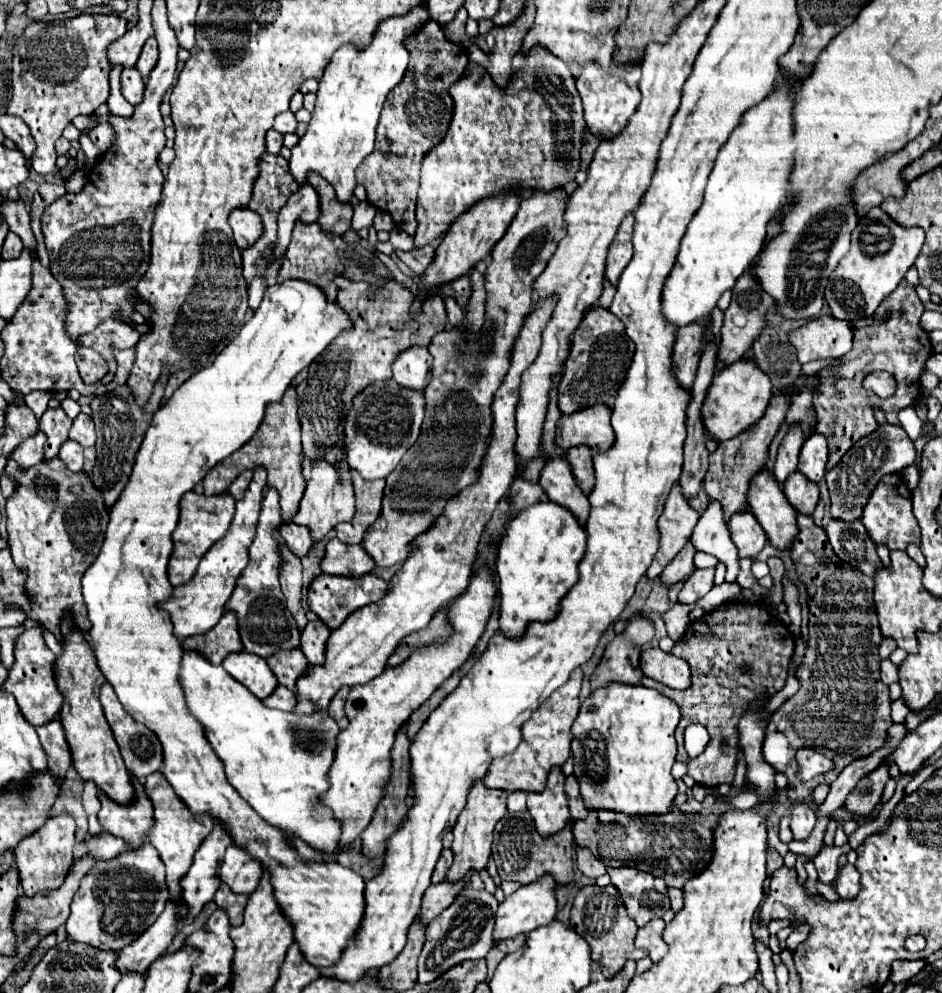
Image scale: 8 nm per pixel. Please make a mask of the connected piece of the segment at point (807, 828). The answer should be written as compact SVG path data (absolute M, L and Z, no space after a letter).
M791 803L789 807L791 815L791 831L795 839L805 839L813 831L813 825L817 821L817 813L811 803Z

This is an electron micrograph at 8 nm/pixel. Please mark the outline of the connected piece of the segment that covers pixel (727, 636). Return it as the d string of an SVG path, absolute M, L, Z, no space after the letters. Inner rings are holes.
M729 601L713 609L707 617L693 621L685 635L675 643L673 655L683 657L691 665L691 687L685 691L669 689L647 677L641 679L645 687L655 687L669 699L673 699L681 709L681 723L675 731L677 737L677 761L687 765L687 775L693 777L703 787L717 787L721 783L731 783L735 777L737 763L737 721L745 707L751 705L759 695L777 693L783 689L787 679L787 665L793 655L795 639L785 623L773 619L767 607L761 603L741 603ZM691 723L701 723L707 727L711 741L705 751L689 759L683 747L683 731Z

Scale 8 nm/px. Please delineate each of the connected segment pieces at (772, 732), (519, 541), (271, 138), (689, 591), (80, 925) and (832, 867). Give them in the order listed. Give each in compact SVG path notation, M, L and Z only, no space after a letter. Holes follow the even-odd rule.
M797 515L797 527L799 527L799 533L793 541L793 559L797 565L797 577L807 585L807 593L809 593L809 611L811 611L809 639L807 639L807 651L805 651L803 663L797 669L801 687L791 699L787 699L771 715L773 719L769 721L769 729L763 743L765 761L789 777L789 787L791 787L789 801L803 801L805 797L811 795L811 791L819 783L833 783L845 765L881 747L885 739L885 731L893 725L891 709L889 709L891 705L889 687L879 677L881 657L877 649L883 637L881 637L881 631L877 629L877 613L873 609L873 579L865 577L859 569L845 565L845 561L841 561L833 553L823 527L815 525L813 515ZM807 553L813 555L811 563L803 561L803 555ZM803 747L819 751L825 757L829 757L833 761L833 769L813 777L807 783L801 781L795 753Z
M547 497L523 509L507 523L497 555L497 577L499 577L499 591L501 591L499 629L507 637L519 637L525 631L527 623L531 621L551 621L557 615L561 597L577 583L577 565L585 555L585 547L587 547L585 527L577 525L577 517L573 517L573 513L561 509L561 505L553 505L553 501L549 501Z
M269 129L269 133L267 133L265 139L267 139L267 151L273 153L273 155L277 155L279 149L281 149L281 145L283 145L283 135L279 131L275 131L275 129Z
M695 569L689 575L689 579L685 581L677 601L693 605L697 599L701 599L713 587L713 575L715 575L713 569Z
M143 843L139 849L127 849L111 861L99 863L93 873L87 873L81 879L81 887L73 897L71 915L65 925L67 935L71 941L81 941L97 949L121 951L161 915L167 899L165 865L159 859L157 849Z
M821 845L817 857L813 859L815 867L817 867L817 875L819 875L819 881L823 883L831 883L837 875L837 861L841 857L843 849L841 847L835 847L835 845Z

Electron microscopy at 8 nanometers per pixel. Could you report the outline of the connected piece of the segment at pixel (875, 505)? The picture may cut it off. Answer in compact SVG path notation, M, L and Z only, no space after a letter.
M891 473L889 477L883 477L877 483L877 489L873 489L873 497L869 497L865 509L863 509L863 517L861 517L869 537L875 543L883 543L889 549L901 549L905 551L905 547L909 543L917 543L921 541L921 531L917 525L917 519L911 511L911 493L905 485L905 481L901 479L899 473Z

